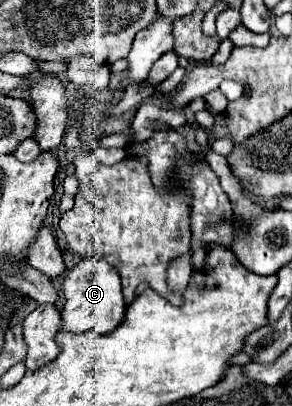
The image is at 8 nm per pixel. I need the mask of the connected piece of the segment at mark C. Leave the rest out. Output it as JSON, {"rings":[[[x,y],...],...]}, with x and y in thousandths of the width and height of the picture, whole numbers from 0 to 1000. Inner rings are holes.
{"rings":[[[339,638],[271,643],[271,653],[229,667],[229,682],[216,687],[216,722],[229,736],[216,771],[209,771],[223,815],[284,820],[284,815],[318,810],[360,825],[360,820],[380,820],[428,786],[435,751],[421,741],[408,672],[360,643],[339,643]]]}

